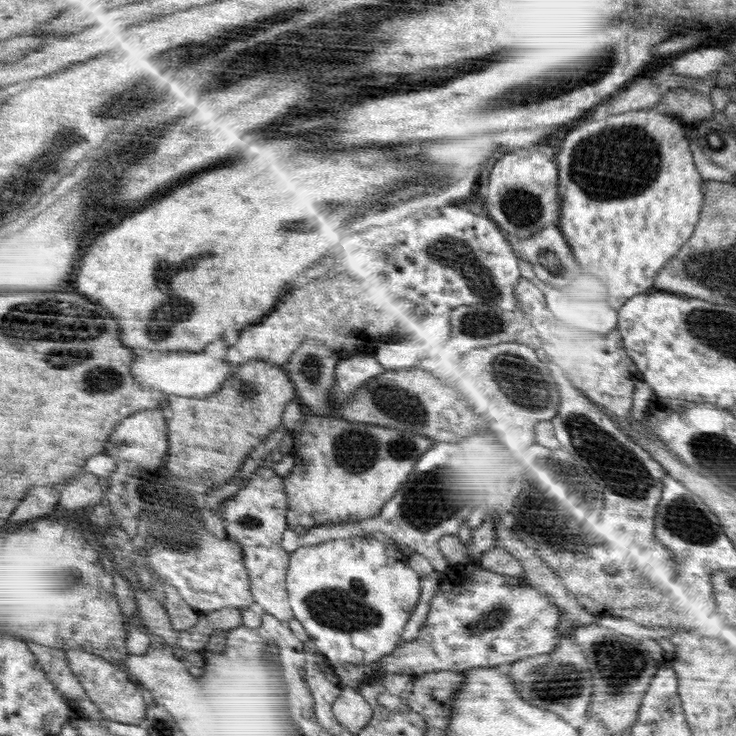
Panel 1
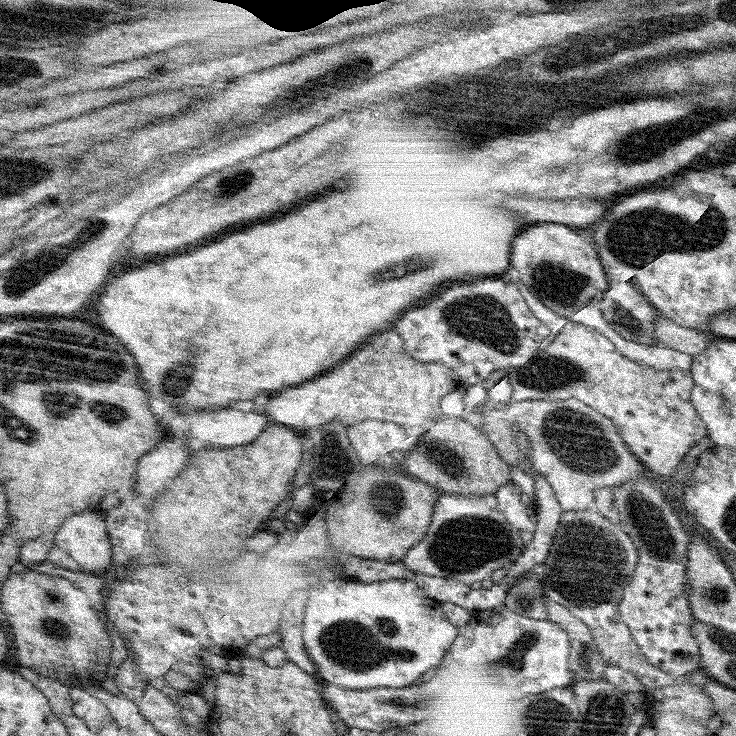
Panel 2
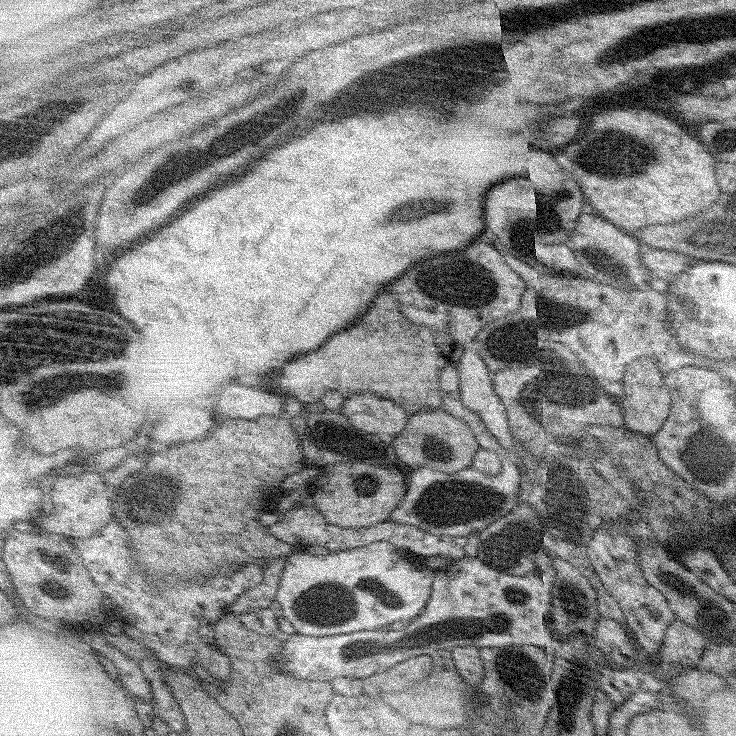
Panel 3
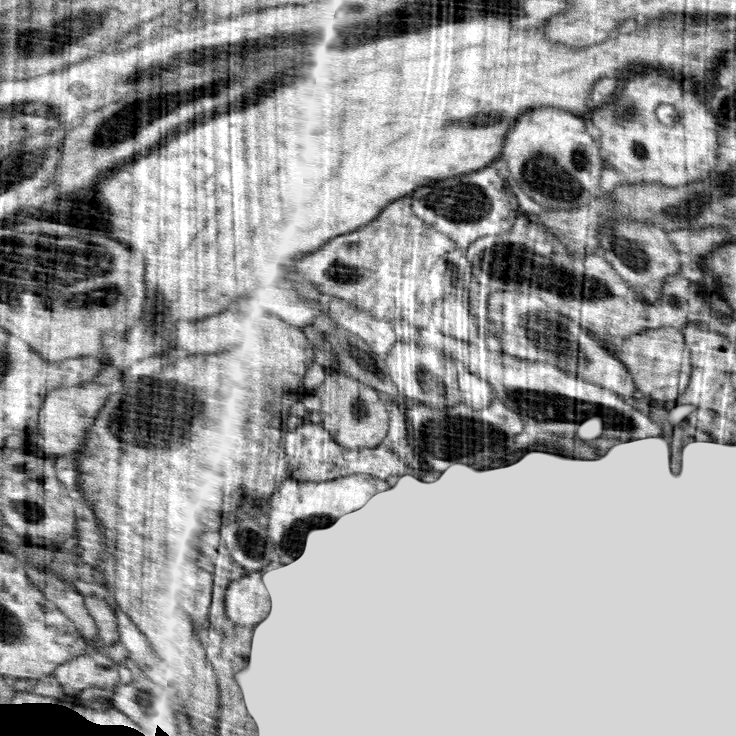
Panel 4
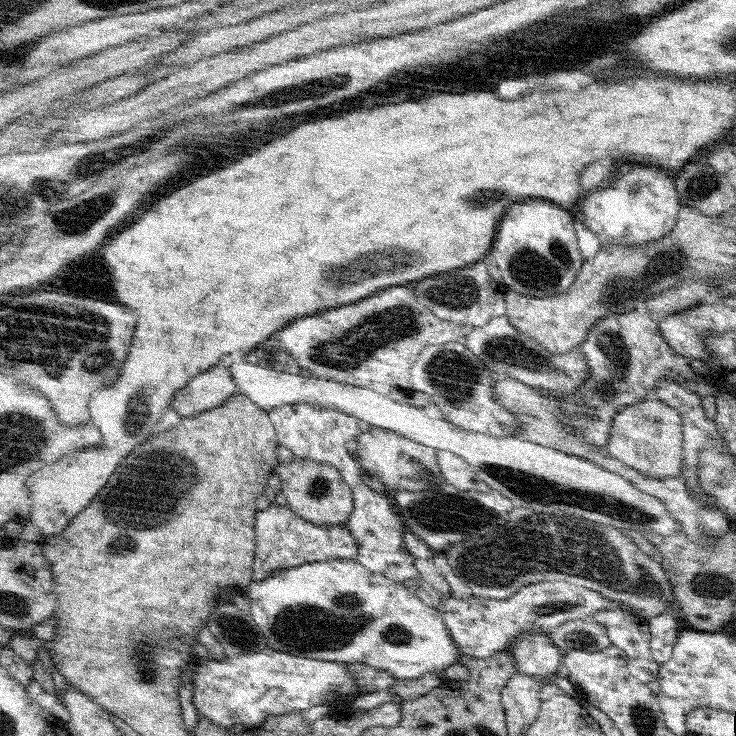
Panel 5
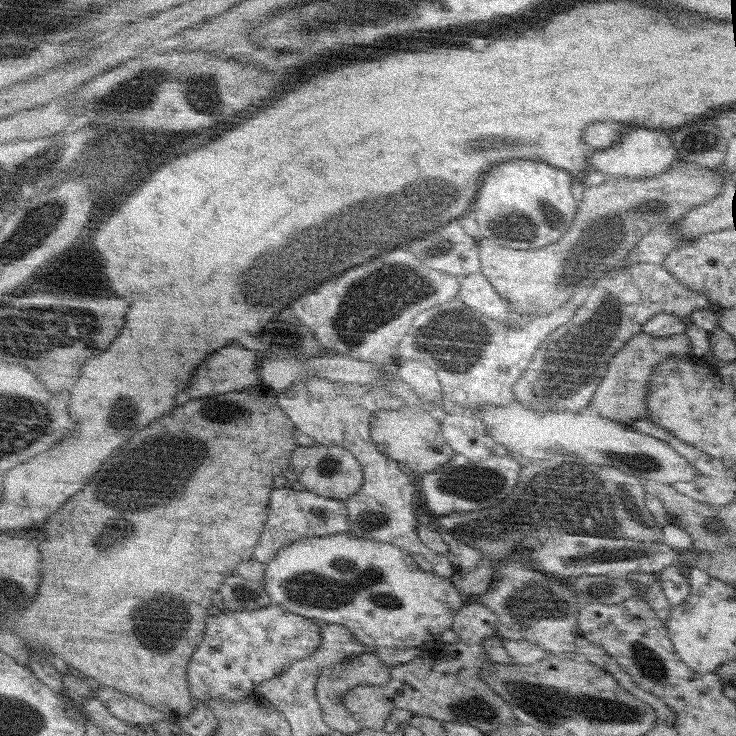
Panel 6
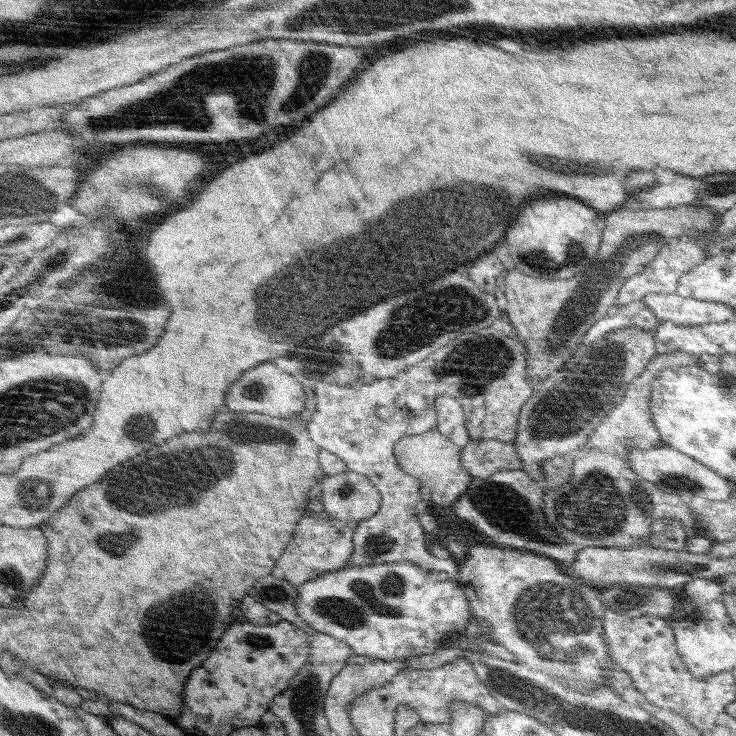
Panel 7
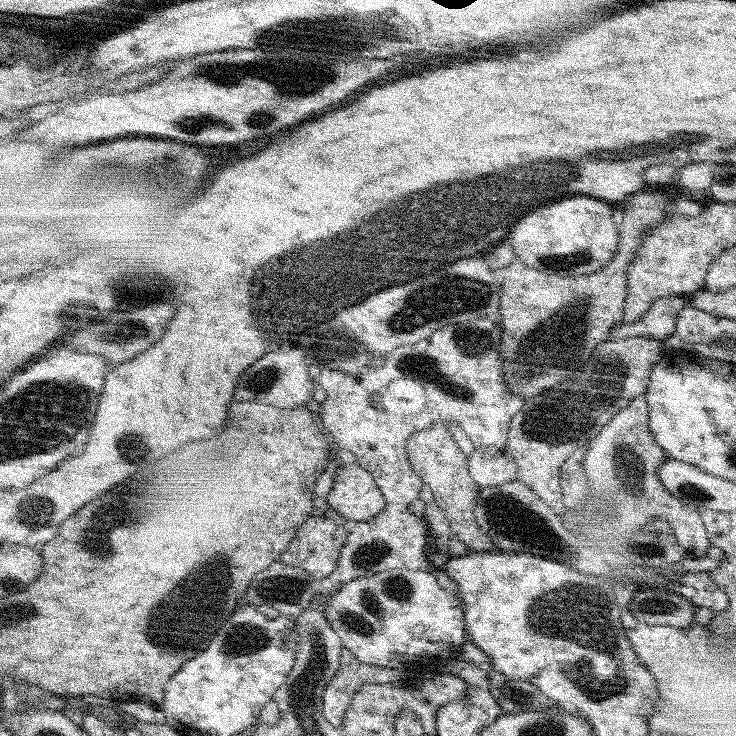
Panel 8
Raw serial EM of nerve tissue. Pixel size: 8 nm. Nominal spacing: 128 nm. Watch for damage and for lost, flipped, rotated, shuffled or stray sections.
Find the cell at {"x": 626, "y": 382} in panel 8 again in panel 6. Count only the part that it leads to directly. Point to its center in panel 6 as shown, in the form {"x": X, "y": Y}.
{"x": 568, "y": 368}

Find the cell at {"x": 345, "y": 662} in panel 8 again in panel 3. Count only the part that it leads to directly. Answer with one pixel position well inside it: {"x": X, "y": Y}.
{"x": 361, "y": 722}

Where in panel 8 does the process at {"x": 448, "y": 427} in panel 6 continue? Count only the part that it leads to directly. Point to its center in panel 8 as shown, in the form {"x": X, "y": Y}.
{"x": 489, "y": 467}

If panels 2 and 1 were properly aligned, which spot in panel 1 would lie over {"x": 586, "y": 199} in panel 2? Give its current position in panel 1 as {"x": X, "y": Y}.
{"x": 559, "y": 120}

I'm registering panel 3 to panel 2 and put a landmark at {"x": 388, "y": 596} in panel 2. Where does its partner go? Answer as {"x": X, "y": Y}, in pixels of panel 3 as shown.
{"x": 367, "y": 556}

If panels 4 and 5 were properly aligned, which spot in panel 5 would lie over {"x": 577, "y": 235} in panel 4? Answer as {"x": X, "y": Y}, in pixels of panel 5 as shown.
{"x": 557, "y": 318}

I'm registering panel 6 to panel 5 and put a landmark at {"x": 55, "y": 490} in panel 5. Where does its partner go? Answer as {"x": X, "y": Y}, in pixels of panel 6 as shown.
{"x": 47, "y": 475}

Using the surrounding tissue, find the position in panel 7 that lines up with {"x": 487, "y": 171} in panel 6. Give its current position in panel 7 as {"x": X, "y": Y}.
{"x": 514, "y": 191}

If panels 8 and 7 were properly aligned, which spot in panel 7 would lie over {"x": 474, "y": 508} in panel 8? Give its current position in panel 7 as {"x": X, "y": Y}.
{"x": 467, "y": 504}

